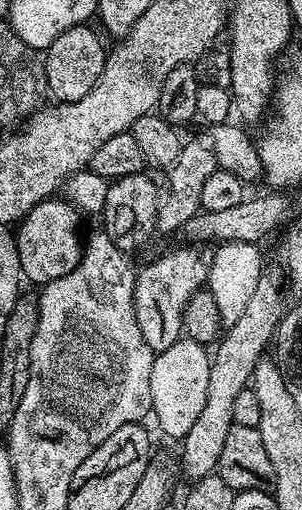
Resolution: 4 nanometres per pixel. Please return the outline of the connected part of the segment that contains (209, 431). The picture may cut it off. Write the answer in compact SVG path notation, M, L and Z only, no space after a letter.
M263 275L259 279L259 287L255 287L255 295L251 295L243 310L243 315L239 315L238 321L222 332L211 353L207 375L207 403L203 403L199 419L195 419L191 431L187 431L180 442L179 469L184 476L185 473L189 476L190 482L214 476L223 443L227 440L227 431L231 431L234 425L235 399L239 391L250 384L255 367L266 356L265 348L274 344L284 313L285 306L281 303L281 289L277 286L276 279Z

